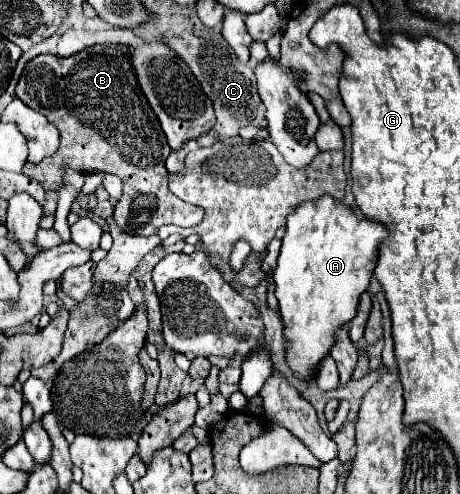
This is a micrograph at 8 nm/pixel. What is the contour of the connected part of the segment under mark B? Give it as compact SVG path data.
M93 45L65 59L57 55L37 55L23 69L23 75L17 83L17 97L31 109L41 111L61 133L61 143L53 157L47 157L41 163L27 161L23 167L23 173L29 177L37 177L46 192L57 191L61 187L64 167L81 173L103 171L113 173L123 181L123 197L115 205L113 219L125 233L153 235L161 225L167 223L179 227L195 227L203 221L205 211L201 207L181 201L167 189L165 159L171 151L159 119L155 117L147 97L139 87L135 69L131 65L131 53L125 45Z

